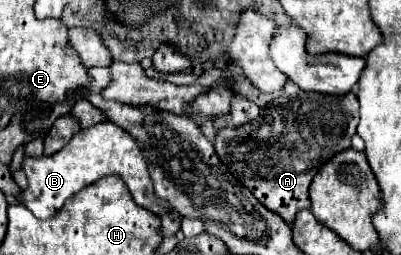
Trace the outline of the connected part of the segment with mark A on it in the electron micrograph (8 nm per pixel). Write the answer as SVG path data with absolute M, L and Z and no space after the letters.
M300 92L298 96L280 94L266 108L260 110L260 116L244 126L222 128L214 140L216 154L228 166L228 170L272 212L278 212L286 224L294 222L296 212L310 208L308 186L326 158L350 146L350 138L356 134L358 126L358 98L350 96L322 96L318 92Z

